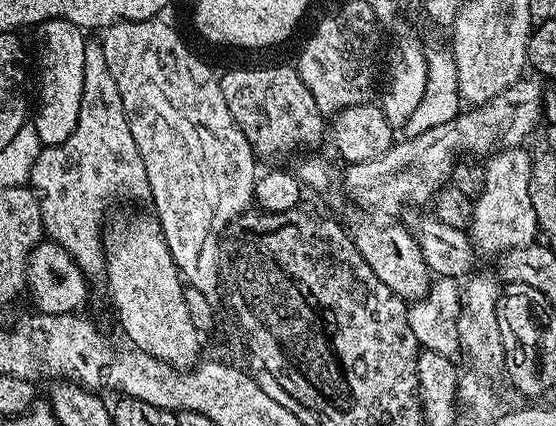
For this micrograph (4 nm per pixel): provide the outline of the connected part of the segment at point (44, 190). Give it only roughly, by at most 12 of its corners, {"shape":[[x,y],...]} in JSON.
{"shape":[[99,40],[69,140],[29,185],[46,237],[105,270],[107,209],[146,203],[145,165]]}

